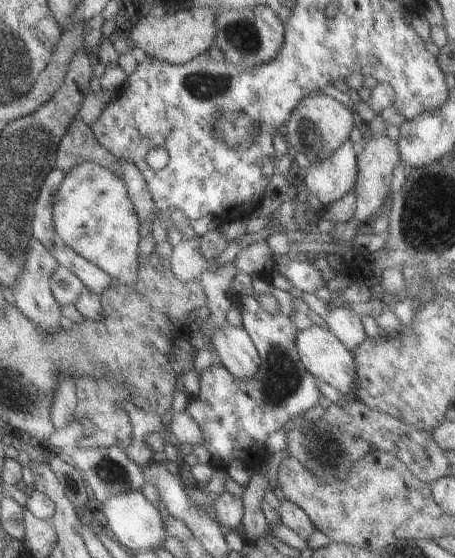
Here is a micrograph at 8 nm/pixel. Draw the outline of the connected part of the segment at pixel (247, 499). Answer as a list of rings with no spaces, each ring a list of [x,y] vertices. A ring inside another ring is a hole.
[[[252,472],[247,481],[246,488],[243,489],[241,498],[243,499],[243,514],[240,519],[242,531],[246,539],[255,541],[259,537],[264,537],[267,533],[267,523],[264,514],[260,510],[260,500],[264,489],[269,489],[268,481],[259,473]]]

